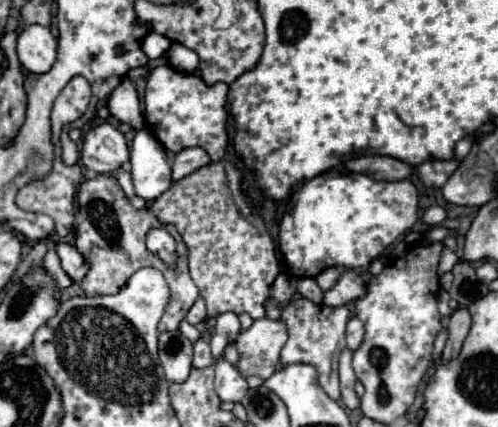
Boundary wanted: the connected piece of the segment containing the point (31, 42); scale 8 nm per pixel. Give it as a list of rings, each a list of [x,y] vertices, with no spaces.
[[[29,25],[17,39],[17,55],[27,71],[47,73],[57,59],[57,39],[49,27]]]

